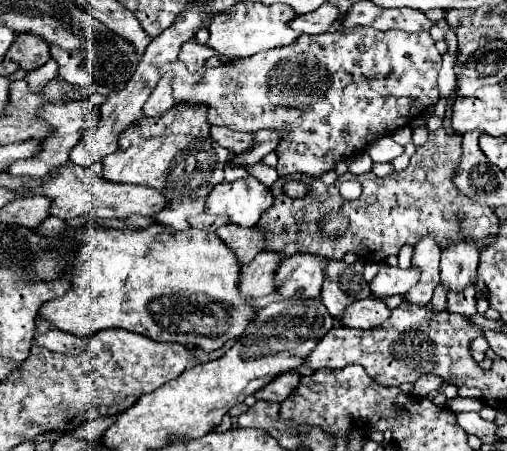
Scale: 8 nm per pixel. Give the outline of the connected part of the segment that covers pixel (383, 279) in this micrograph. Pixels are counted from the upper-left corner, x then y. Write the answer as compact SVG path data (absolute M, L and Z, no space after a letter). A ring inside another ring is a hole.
M382 265L370 285L372 297L382 299L388 295L404 295L410 287L416 285L418 277L420 277L420 269L416 269L416 267L400 269L400 267L392 267L392 265Z

